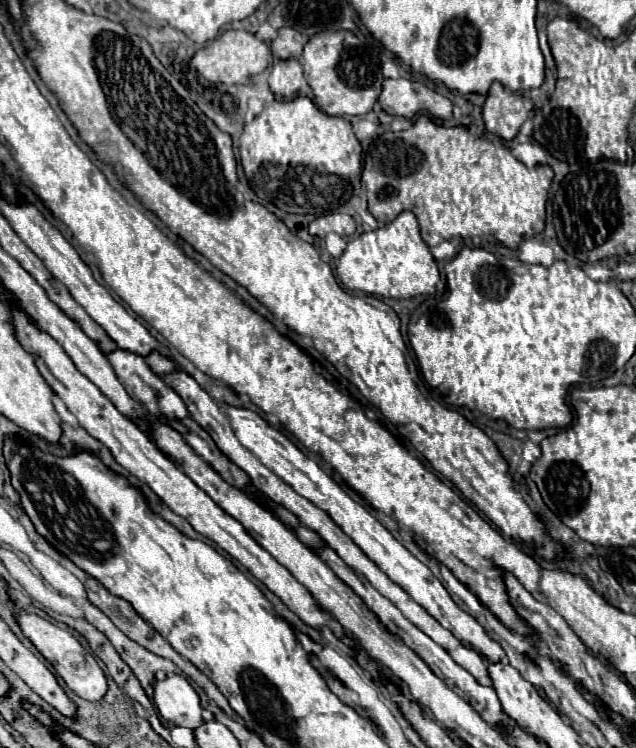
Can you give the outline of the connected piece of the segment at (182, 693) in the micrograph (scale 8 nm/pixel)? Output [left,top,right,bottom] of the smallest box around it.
[154,674,204,730]

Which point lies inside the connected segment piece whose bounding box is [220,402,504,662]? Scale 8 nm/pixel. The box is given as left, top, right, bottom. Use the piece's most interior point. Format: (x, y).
(274, 450)

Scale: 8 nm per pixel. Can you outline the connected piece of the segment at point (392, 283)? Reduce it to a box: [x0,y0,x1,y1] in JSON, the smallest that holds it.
[336,210,446,300]

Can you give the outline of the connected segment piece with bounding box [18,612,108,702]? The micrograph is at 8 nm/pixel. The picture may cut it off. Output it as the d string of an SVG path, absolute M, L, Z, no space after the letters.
M18 614L18 624L22 628L22 632L26 634L26 638L40 650L40 654L54 666L54 670L64 678L66 686L78 694L80 698L84 700L90 700L90 702L100 702L108 690L108 682L106 682L106 676L102 672L102 668L98 666L98 662L94 660L94 656L90 652L86 652L82 648L82 644L66 630L60 630L58 626L50 624L48 620L36 616L36 614Z

